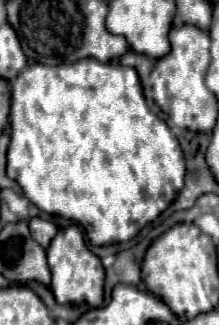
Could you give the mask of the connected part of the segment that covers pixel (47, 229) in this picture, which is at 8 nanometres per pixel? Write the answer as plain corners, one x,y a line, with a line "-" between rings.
32,217
32,219
28,221
28,225
30,225
32,237
34,237
38,243
42,243
44,249
48,247
50,239
52,239
52,237
56,235
56,231
58,231
58,227
56,227
52,221
42,219
42,217

